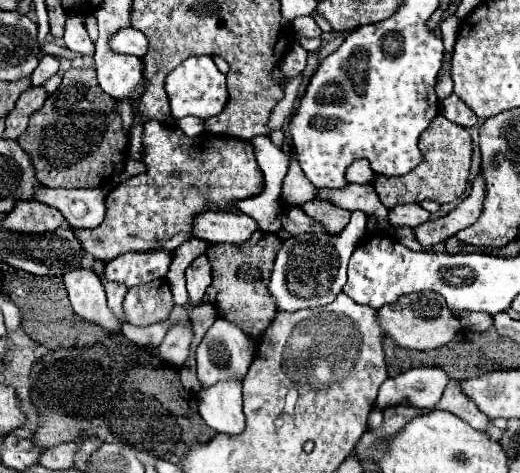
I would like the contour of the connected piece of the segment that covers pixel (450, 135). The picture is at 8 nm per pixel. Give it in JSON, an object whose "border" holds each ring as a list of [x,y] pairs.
{"border":[[[438,114],[420,134],[418,148],[422,152],[422,162],[412,172],[404,176],[384,176],[384,174],[376,176],[374,190],[386,208],[394,208],[398,204],[408,204],[408,202],[422,202],[422,200],[450,204],[456,202],[466,190],[470,164],[472,164],[472,138],[466,132],[466,128]]]}

